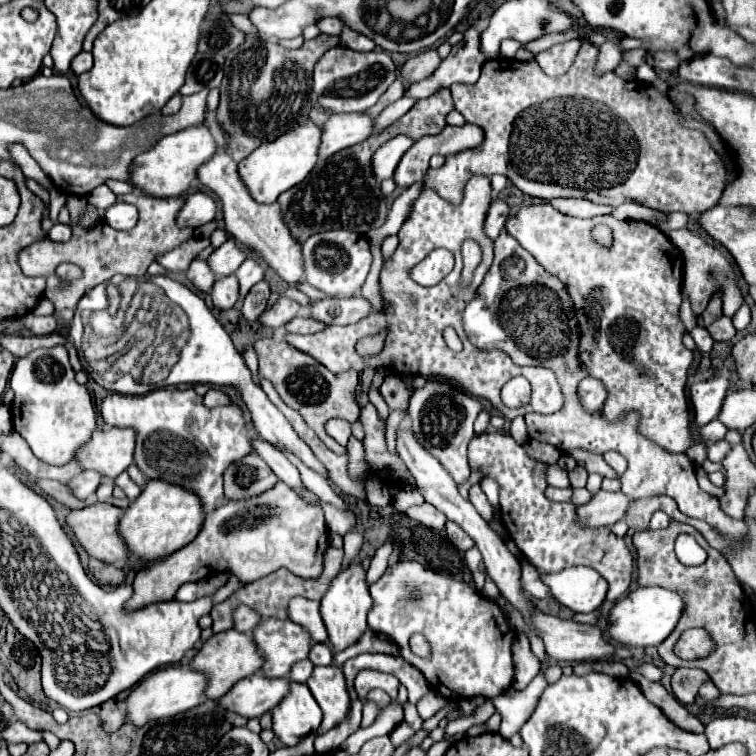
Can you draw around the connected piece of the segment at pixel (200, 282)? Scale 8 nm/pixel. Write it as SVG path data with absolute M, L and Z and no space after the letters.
M194 259L194 261L190 263L190 269L188 269L186 277L188 277L200 291L204 291L204 293L208 293L208 291L212 289L214 281L216 281L214 271L210 269L208 261L204 261L204 259Z

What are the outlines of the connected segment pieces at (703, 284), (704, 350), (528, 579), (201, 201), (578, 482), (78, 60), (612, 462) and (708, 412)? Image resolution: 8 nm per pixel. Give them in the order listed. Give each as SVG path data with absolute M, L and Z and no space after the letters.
M676 229L676 231L668 231L668 239L678 247L678 250L684 255L684 291L688 293L690 301L692 301L692 311L696 315L700 315L710 297L722 289L722 301L724 301L724 315L732 317L738 307L744 303L744 297L742 297L742 291L738 287L738 281L736 281L736 275L734 275L734 269L730 265L730 261L724 257L717 248L706 243L698 233L690 233L688 229Z
M698 325L690 331L690 335L695 341L697 350L701 353L699 369L701 371L709 369L711 367L709 352L713 347L713 338L706 328L700 327Z
M522 563L522 585L526 593L530 593L534 599L544 599L548 595L546 585L542 585L538 571L530 563Z
M194 193L186 197L186 205L178 217L178 225L200 227L216 219L216 201L208 193Z
M577 466L574 470L569 472L570 485L573 488L582 488L586 486L588 478L587 471L583 467Z
M82 51L82 53L78 53L78 55L74 57L70 69L72 69L74 75L82 75L82 73L86 73L90 67L92 67L92 53Z
M606 452L603 457L606 463L616 471L619 477L625 472L627 461L621 454L618 452Z
M710 377L706 381L696 381L690 387L690 399L694 407L694 419L698 425L706 425L718 417L722 403L728 395L732 379L728 377Z

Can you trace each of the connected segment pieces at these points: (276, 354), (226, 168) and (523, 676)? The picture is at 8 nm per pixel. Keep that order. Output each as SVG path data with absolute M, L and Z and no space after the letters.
M272 337L258 339L254 343L254 349L258 353L258 373L272 381L274 389L282 397L282 401L296 409L308 427L316 431L316 435L334 451L334 453L346 453L346 447L340 447L328 433L326 433L326 423L330 419L346 419L354 421L360 415L360 407L354 401L354 391L358 385L358 373L354 369L344 371L344 373L330 373L326 367L318 365L312 357L298 353L294 347L286 345L286 341L276 341Z
M222 149L212 157L212 161L208 165L204 165L198 171L200 181L208 181L208 187L220 197L222 207L224 207L224 221L226 221L226 229L232 237L236 237L240 243L244 243L246 247L254 249L260 257L266 259L266 263L290 285L298 285L304 283L304 261L302 261L302 243L292 235L288 223L284 221L282 209L278 203L258 203L250 191L246 189L246 185L242 183L238 169L236 169L236 161Z
M516 637L512 651L514 651L514 669L516 669L512 687L524 689L530 683L530 679L540 671L540 661L532 655L526 637Z

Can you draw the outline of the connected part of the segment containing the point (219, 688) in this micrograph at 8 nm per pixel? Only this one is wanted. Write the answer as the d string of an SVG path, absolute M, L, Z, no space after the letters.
M228 629L222 633L214 633L204 647L198 651L198 655L194 657L192 665L194 669L202 671L202 673L210 673L210 685L206 689L206 697L210 699L220 699L224 697L240 679L258 673L258 669L262 669L262 651L258 649L258 645L254 643L254 637L240 633L236 629Z

